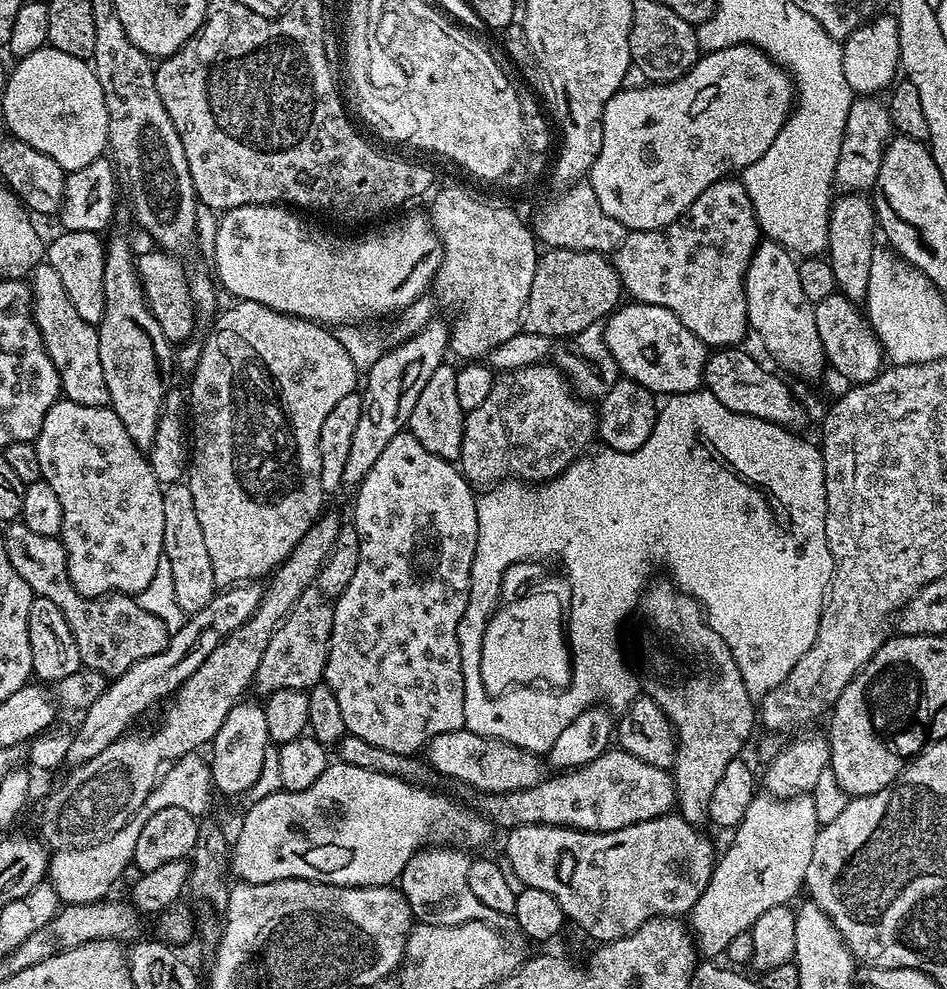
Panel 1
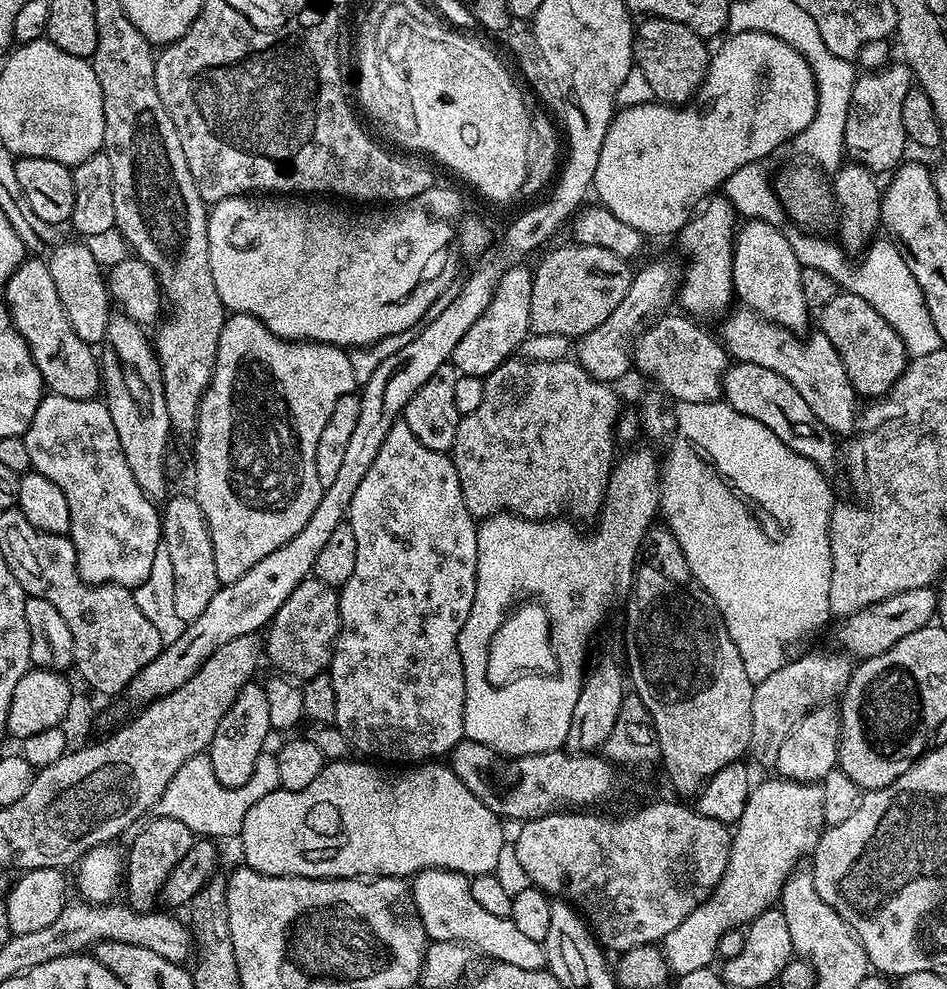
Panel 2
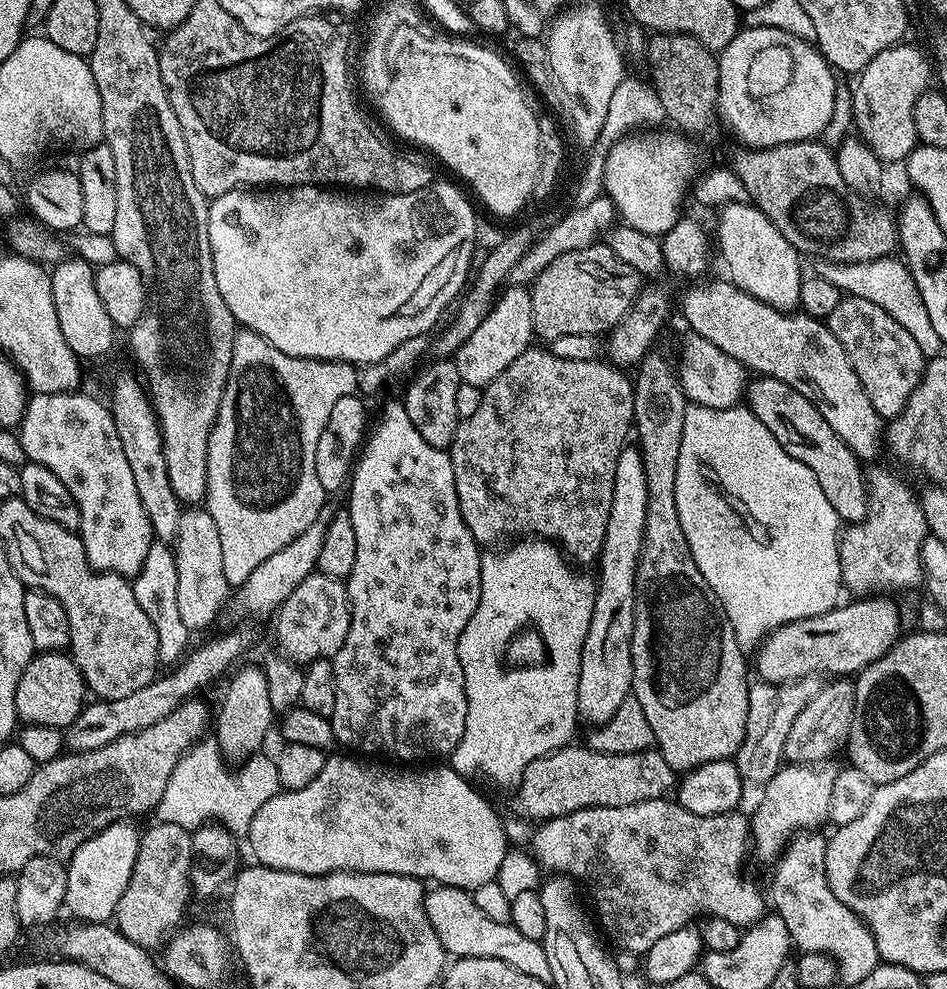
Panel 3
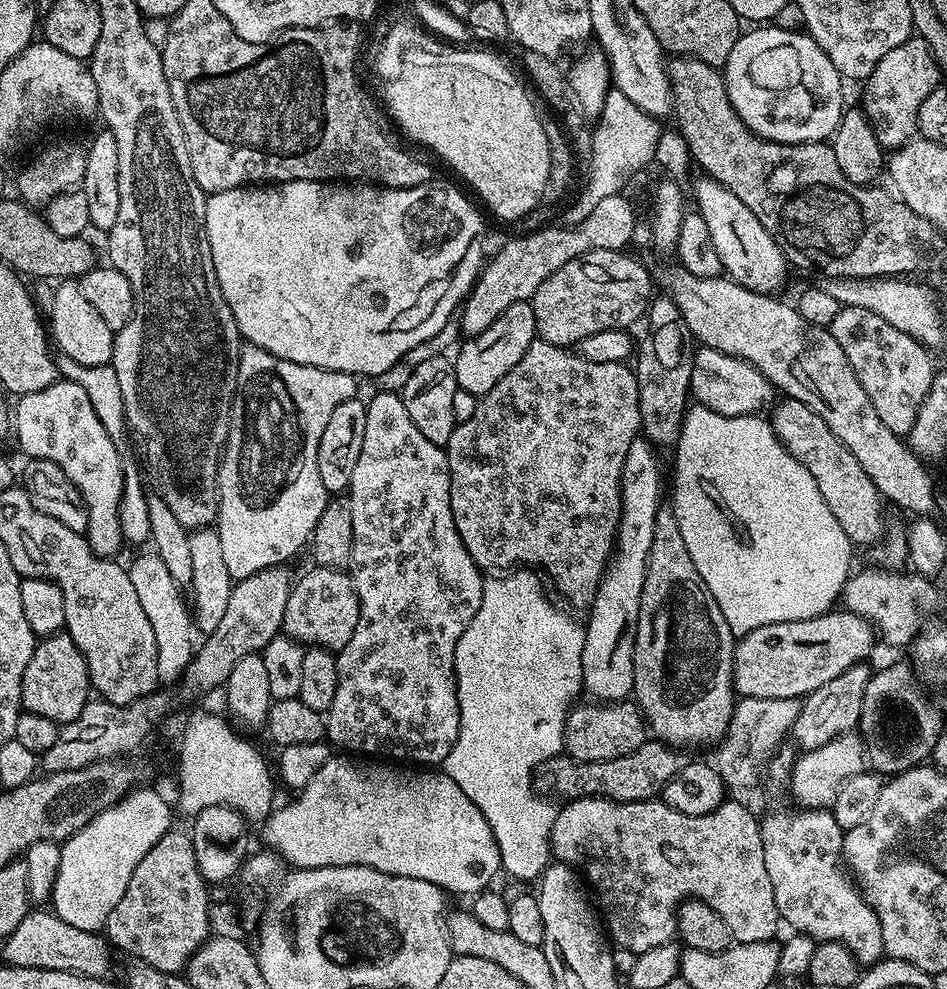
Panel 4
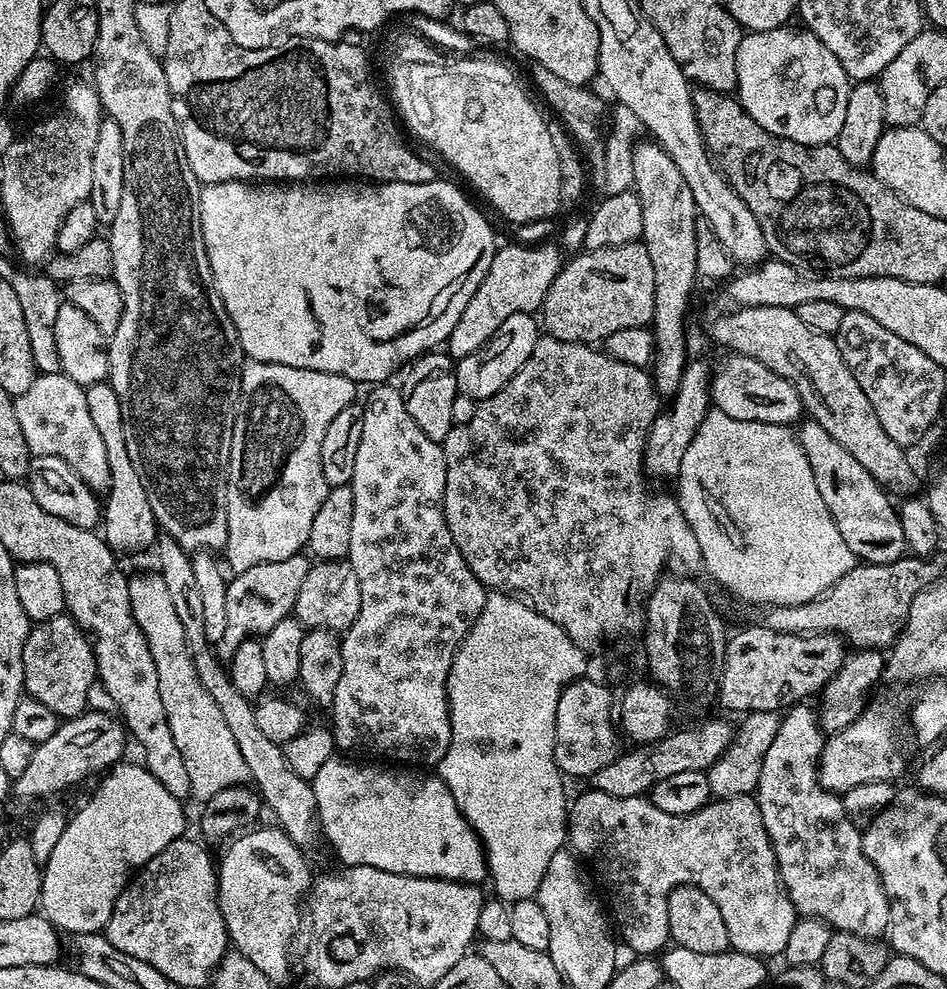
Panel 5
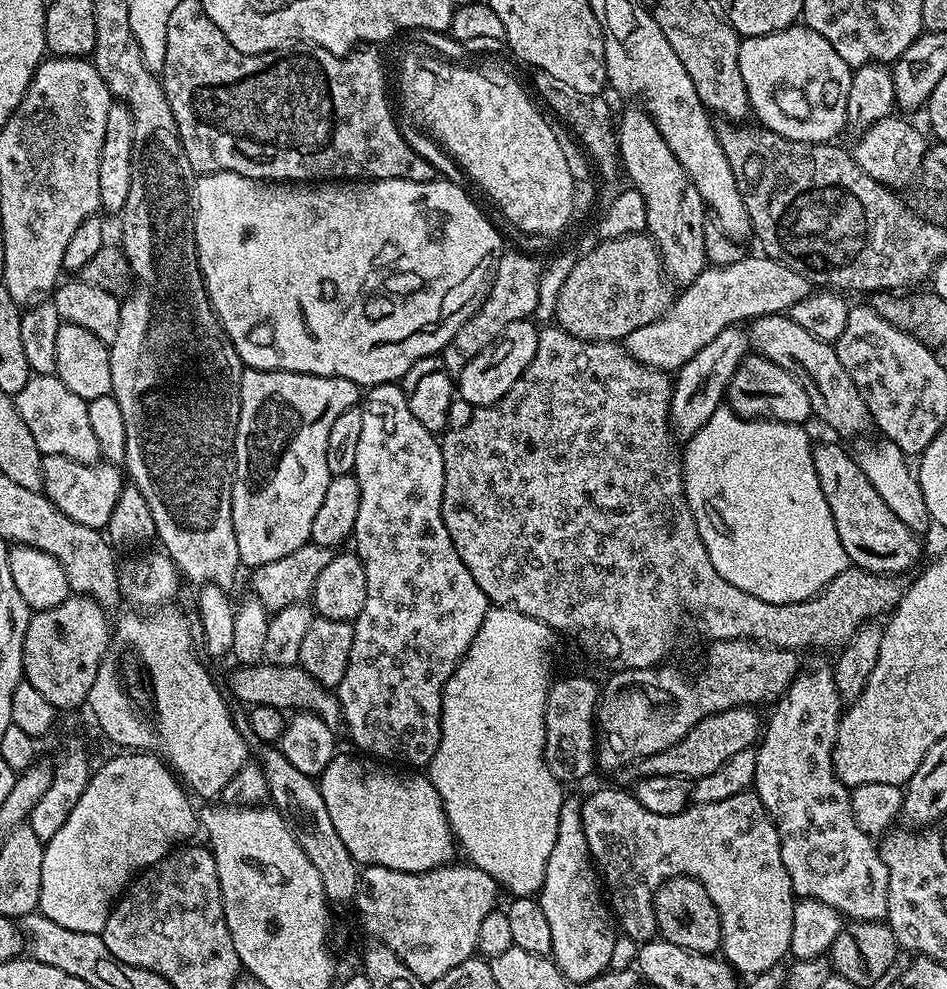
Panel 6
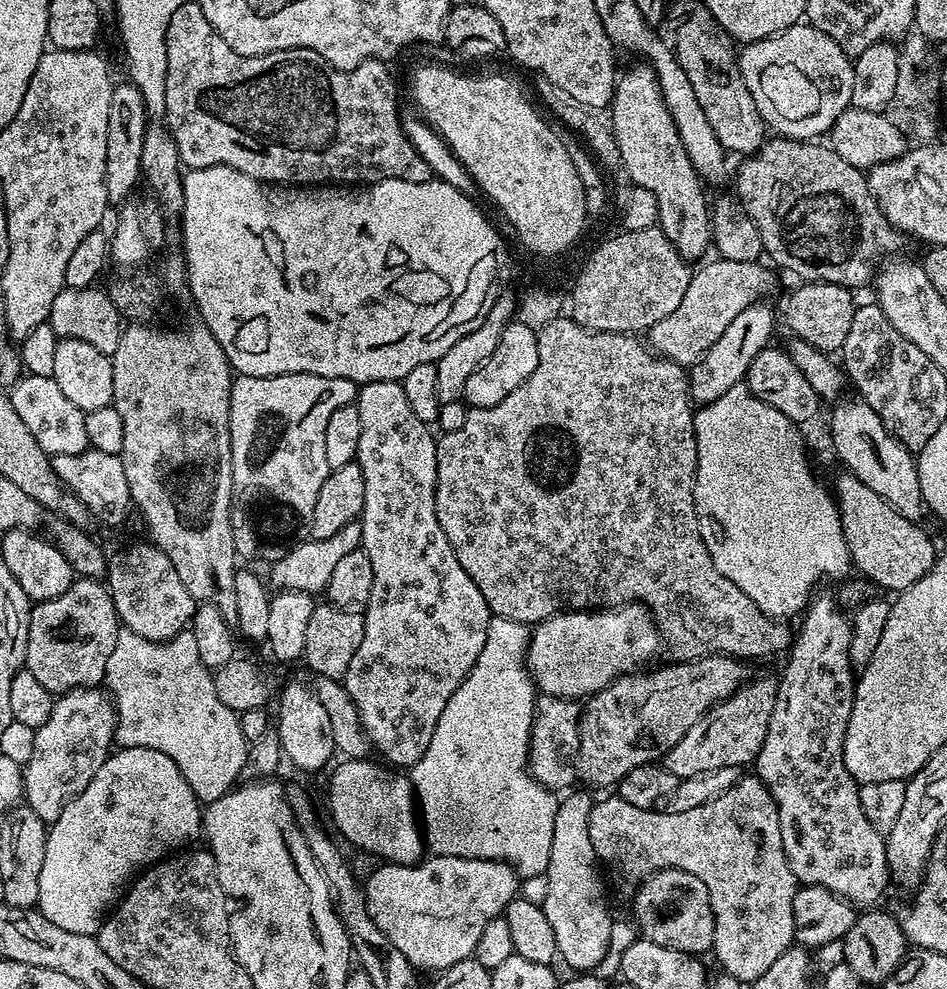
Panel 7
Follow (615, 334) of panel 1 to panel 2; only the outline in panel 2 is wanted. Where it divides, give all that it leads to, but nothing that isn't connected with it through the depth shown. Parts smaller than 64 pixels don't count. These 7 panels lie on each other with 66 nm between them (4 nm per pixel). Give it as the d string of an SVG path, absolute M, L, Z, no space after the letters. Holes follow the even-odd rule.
M687 315L664 316L661 320L653 319L635 337L634 347L630 356L634 361L634 368L644 376L653 380L657 389L663 390L673 401L685 404L686 402L710 402L721 399L724 390L724 372L728 369L730 357L721 341L716 340L704 328L699 328L695 319Z

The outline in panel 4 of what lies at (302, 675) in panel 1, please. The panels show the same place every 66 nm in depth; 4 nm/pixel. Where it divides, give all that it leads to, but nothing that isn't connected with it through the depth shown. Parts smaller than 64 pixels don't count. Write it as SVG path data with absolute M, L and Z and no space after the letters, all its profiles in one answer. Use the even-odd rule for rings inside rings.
M342 568L312 569L291 585L286 611L283 615L283 633L304 646L328 648L339 652L349 642L358 624L358 594L351 575Z

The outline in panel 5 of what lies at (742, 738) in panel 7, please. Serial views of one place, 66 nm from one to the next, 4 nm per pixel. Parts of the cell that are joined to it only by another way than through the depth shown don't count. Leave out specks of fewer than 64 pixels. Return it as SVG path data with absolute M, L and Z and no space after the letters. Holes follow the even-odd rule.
M704 720L685 732L676 731L669 731L667 736L654 744L637 744L629 747L629 752L628 749L621 751L610 766L602 766L602 770L590 777L591 787L602 794L614 794L614 798L644 796L651 793L652 787L662 782L662 778L682 774L682 770L707 772L728 749L734 735L733 725L724 720Z

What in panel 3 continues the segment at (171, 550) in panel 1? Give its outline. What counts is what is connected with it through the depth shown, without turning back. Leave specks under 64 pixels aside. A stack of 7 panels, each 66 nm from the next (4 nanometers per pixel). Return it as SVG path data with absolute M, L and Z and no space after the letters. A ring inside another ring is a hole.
M188 506L183 509L173 552L178 570L178 615L182 617L189 634L196 634L219 614L224 599L226 604L230 596L226 570L222 570L222 538L218 538L214 518L203 507Z

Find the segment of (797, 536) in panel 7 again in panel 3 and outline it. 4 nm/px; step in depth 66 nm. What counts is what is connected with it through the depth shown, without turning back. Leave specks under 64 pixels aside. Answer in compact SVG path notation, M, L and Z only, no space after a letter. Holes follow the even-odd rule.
M692 404L688 407L682 426L682 446L678 454L674 498L678 506L678 522L682 522L682 534L686 534L686 542L690 542L690 554L698 570L702 570L702 578L706 578L710 590L714 590L714 594L720 599L726 618L734 626L734 634L738 638L740 648L755 649L760 641L778 626L826 614L831 608L837 607L841 599L840 592L842 593L839 541L842 535L841 518L834 510L834 506L830 506L830 498L826 498L822 486L818 486L814 470L810 470L810 466L802 466L798 458L790 458L790 454L786 454L786 450L778 446L778 438L774 438L774 434L770 434L770 430L766 430L766 426L758 422L751 408L737 406L726 410L714 410L701 404Z

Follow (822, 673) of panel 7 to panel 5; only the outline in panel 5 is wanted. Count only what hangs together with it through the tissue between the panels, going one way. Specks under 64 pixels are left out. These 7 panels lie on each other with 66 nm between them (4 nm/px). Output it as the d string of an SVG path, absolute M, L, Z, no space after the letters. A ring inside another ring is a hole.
M797 702L780 716L778 734L774 734L774 742L770 742L766 758L762 758L762 770L758 774L754 795L762 810L762 822L776 855L780 883L797 913L804 918L822 920L837 932L853 932L865 936L867 940L874 940L883 937L888 931L888 896L884 893L880 875L866 858L857 821L849 817L843 799L820 784L818 769L826 733L820 727L817 709L810 705L808 702Z

